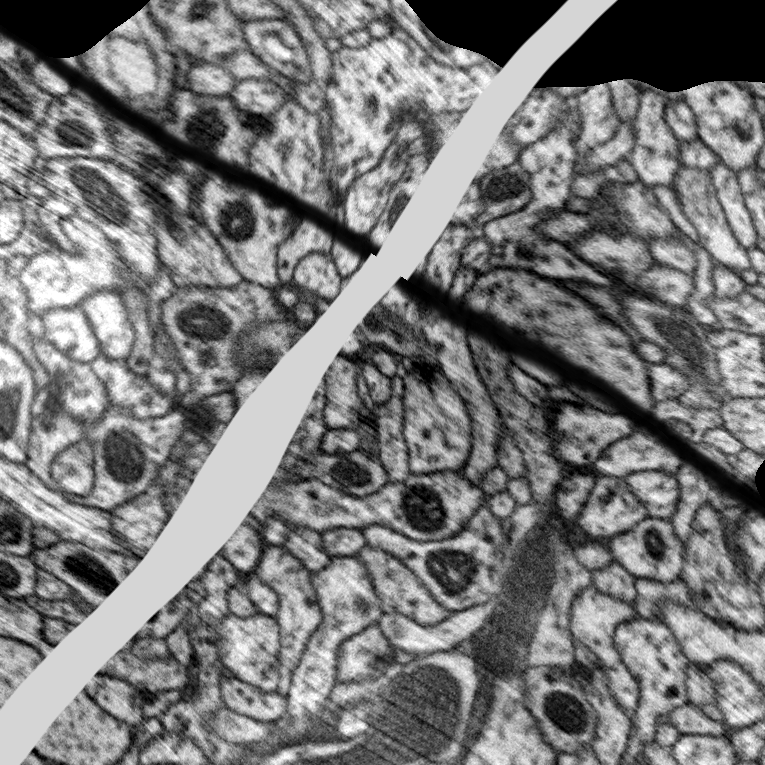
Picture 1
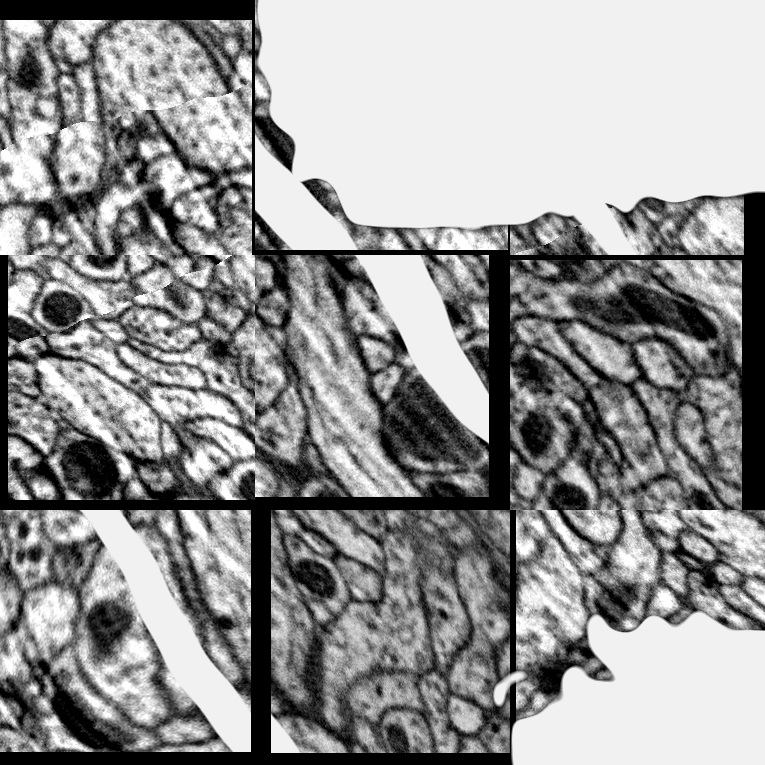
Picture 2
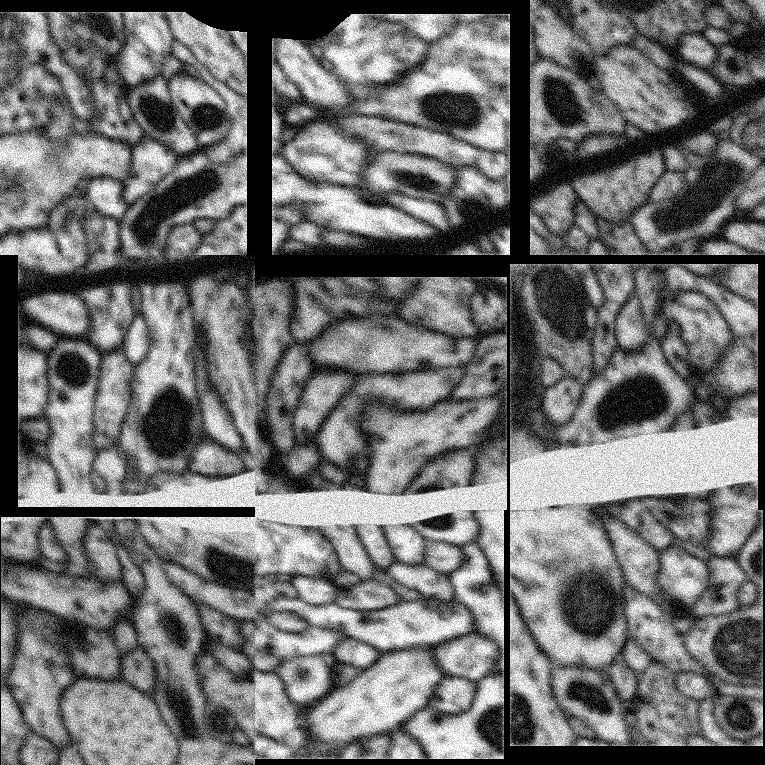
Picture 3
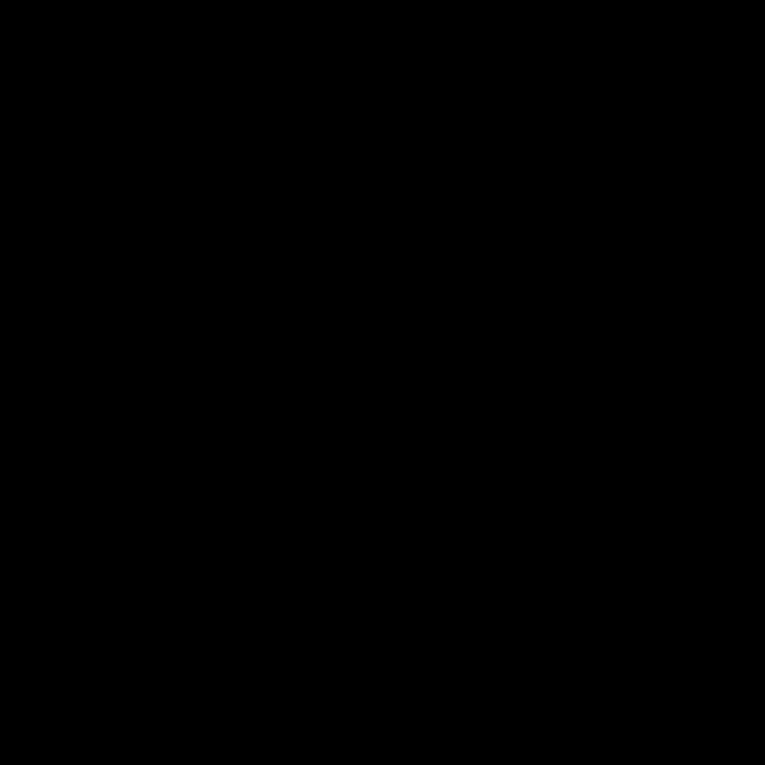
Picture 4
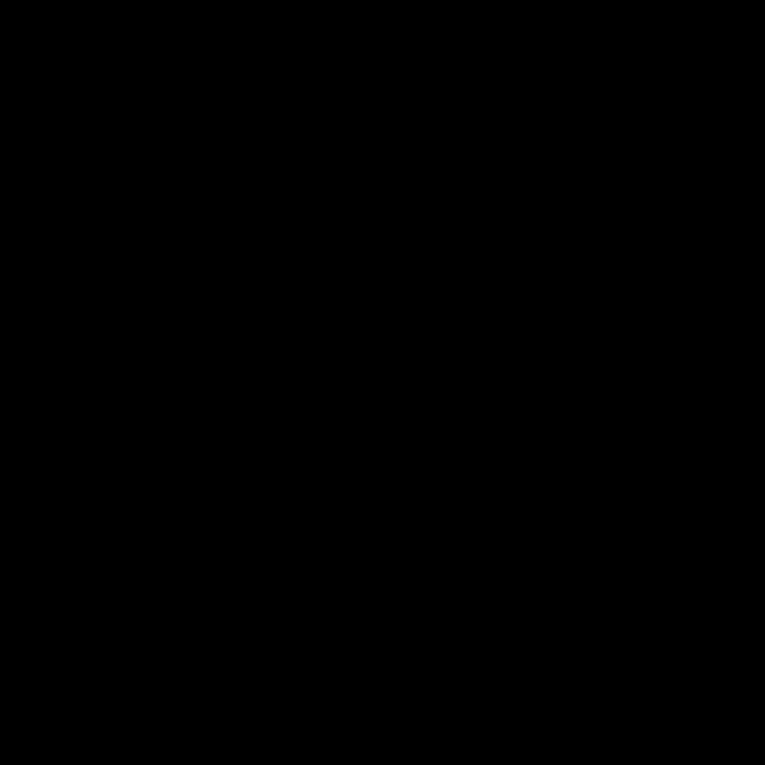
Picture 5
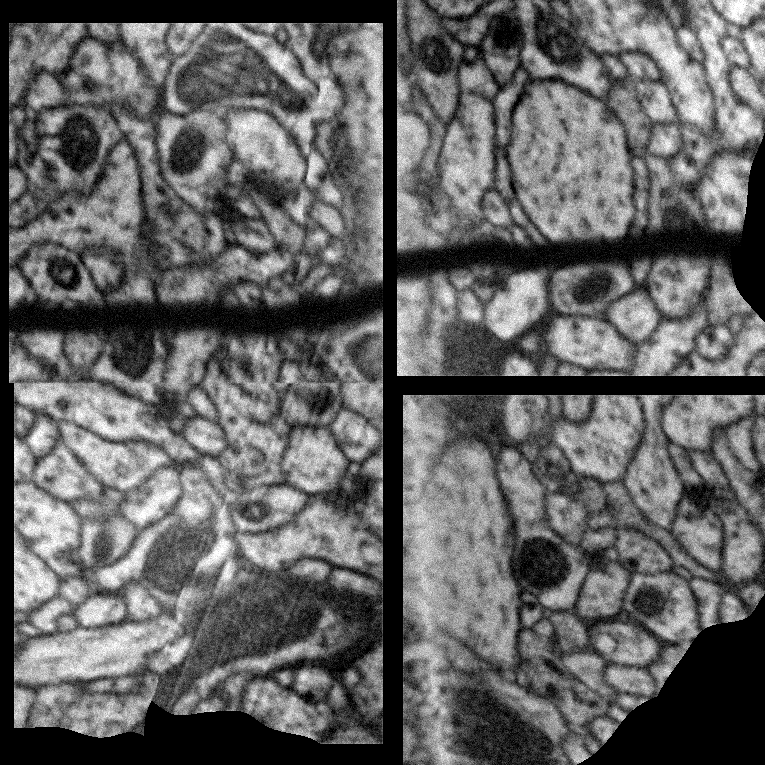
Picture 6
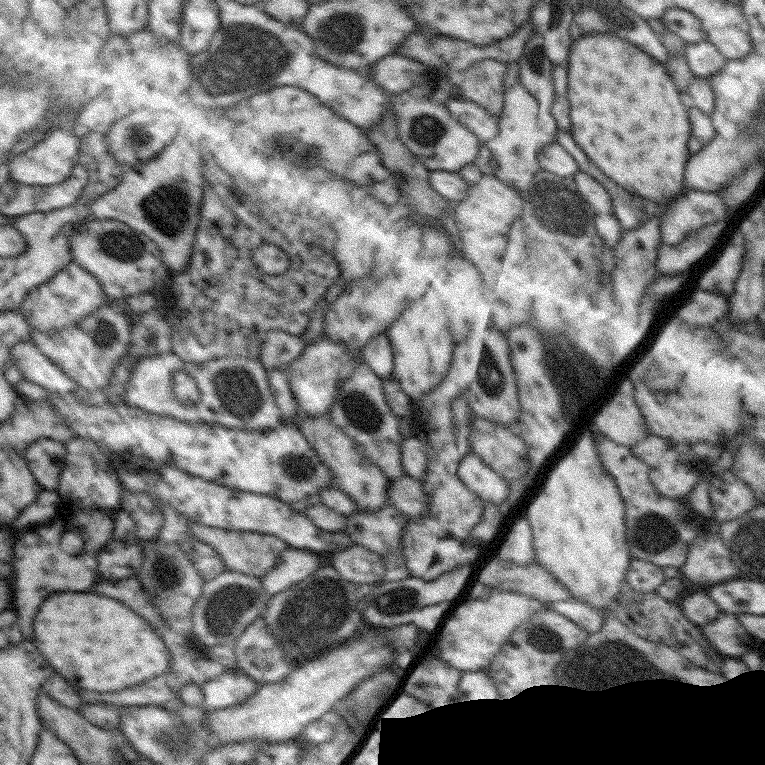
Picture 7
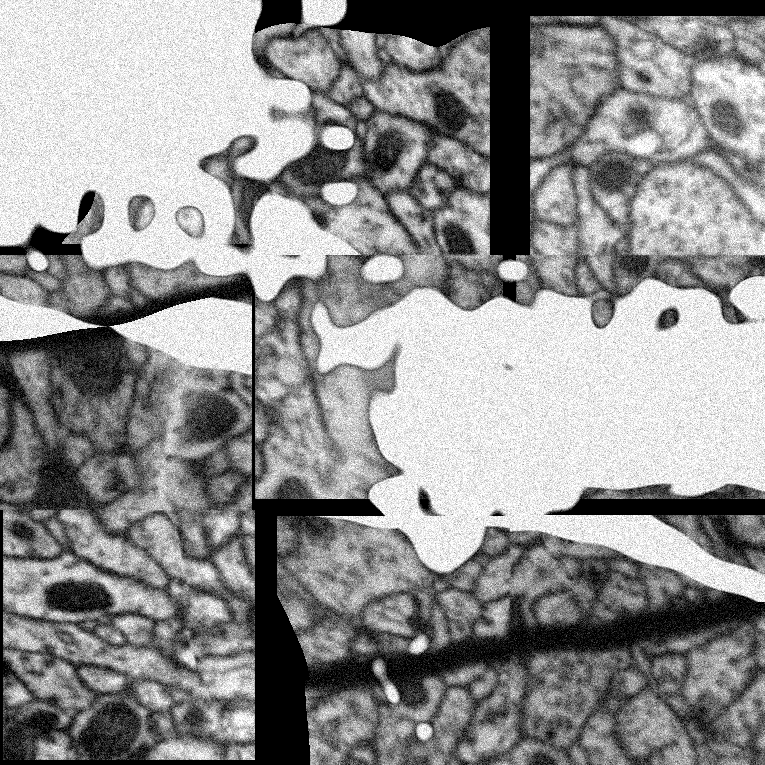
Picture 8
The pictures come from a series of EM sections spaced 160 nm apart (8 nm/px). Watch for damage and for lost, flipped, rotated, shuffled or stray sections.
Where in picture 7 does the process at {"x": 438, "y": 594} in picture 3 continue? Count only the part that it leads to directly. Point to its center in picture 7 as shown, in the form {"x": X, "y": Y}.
{"x": 407, "y": 495}

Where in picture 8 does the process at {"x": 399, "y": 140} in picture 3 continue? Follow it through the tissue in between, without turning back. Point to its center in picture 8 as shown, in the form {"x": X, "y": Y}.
{"x": 469, "y": 169}

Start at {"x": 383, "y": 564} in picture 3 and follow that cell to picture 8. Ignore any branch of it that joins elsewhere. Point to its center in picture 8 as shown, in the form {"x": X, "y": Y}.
{"x": 192, "y": 531}

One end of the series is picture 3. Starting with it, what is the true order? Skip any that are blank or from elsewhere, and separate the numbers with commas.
3, 8, 7, 6, 1, 2

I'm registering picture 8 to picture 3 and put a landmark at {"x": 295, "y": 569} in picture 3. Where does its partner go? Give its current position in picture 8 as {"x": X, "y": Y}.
{"x": 125, "y": 612}

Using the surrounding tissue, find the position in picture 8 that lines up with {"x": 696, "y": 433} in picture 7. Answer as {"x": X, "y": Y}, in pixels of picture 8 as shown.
{"x": 484, "y": 266}

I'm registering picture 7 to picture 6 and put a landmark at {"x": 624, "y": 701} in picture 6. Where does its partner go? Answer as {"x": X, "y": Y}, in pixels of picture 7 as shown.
{"x": 750, "y": 644}

